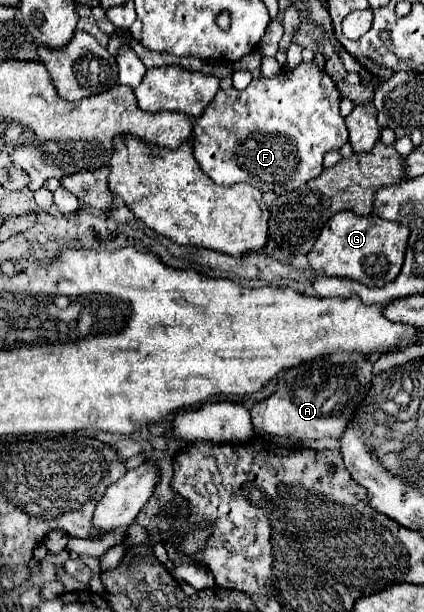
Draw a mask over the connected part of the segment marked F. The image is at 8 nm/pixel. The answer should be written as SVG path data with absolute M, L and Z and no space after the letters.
M302 62L298 68L294 70L282 70L278 72L276 76L272 78L254 78L248 88L244 90L236 90L236 88L228 88L228 90L220 90L214 100L208 104L208 108L204 110L204 114L200 118L196 118L196 126L194 126L194 156L202 168L202 172L206 176L210 176L216 184L222 184L222 186L232 186L236 182L248 182L252 186L256 186L258 190L262 192L274 192L274 194L286 194L286 192L292 192L296 190L300 184L320 176L322 172L322 160L324 160L324 154L330 152L330 150L340 150L346 142L348 142L348 130L346 130L346 124L344 124L344 118L340 116L340 92L334 84L334 80L328 76L328 72L318 66L316 62Z

